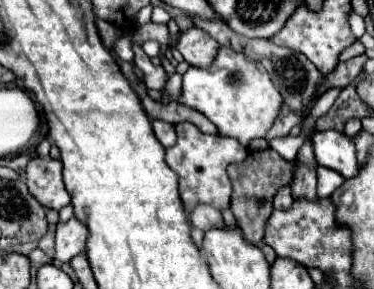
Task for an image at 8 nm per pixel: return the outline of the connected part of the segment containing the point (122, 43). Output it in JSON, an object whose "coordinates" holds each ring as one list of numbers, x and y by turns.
{"coordinates":[[121,36,121,38,117,38,117,42,115,42,115,52,117,52,117,56,119,56,121,60,125,60,125,62,131,62,131,60,133,60,131,40,129,40,127,36]]}

